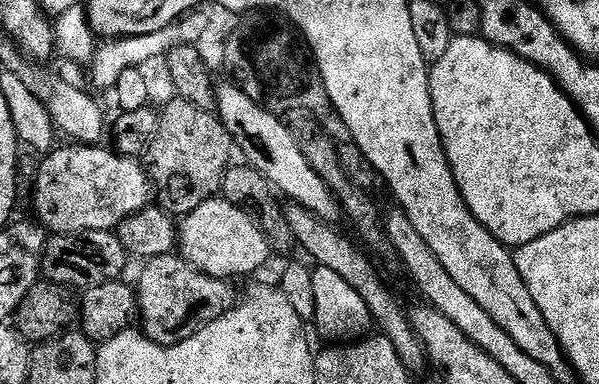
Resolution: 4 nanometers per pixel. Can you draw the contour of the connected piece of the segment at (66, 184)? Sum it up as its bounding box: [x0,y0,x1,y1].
[34,143,152,234]

